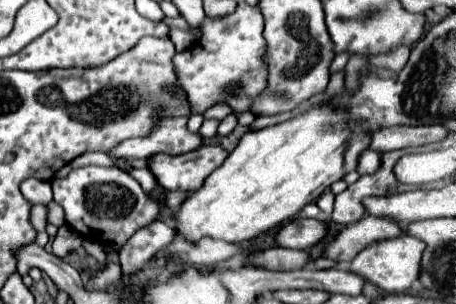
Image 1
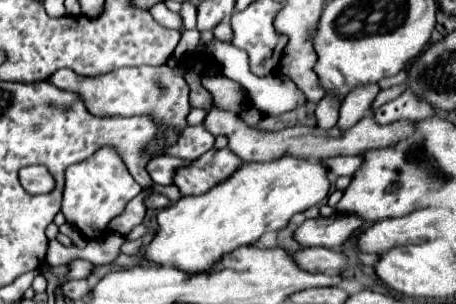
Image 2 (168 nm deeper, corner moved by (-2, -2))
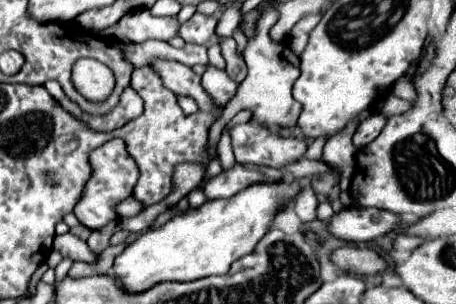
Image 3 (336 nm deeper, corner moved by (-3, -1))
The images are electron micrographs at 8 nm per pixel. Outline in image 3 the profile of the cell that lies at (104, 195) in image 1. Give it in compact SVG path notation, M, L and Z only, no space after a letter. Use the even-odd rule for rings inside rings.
M110 139L102 147L94 149L90 155L90 163L92 163L92 175L84 185L84 195L80 197L80 203L76 203L74 207L74 215L84 227L96 231L118 217L116 205L132 195L140 173L134 159L128 155L126 143L122 139Z

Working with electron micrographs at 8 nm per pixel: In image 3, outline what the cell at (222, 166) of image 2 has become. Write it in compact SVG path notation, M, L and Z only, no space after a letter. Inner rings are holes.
M234 163L228 171L222 171L220 175L206 179L202 183L202 191L208 199L228 199L252 183L278 179L282 179L282 171L278 169Z

